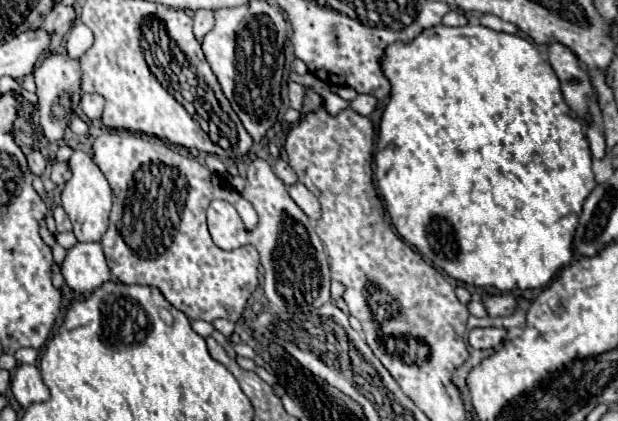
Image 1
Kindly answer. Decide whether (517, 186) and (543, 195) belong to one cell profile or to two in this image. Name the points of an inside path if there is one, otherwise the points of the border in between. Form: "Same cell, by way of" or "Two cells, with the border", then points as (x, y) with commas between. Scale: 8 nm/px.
Same cell, by way of (532, 201)

